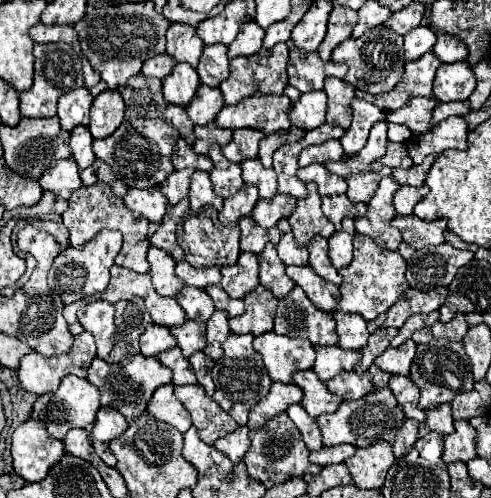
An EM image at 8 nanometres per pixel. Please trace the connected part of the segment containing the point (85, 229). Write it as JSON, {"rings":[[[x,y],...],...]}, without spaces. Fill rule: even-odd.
{"rings":[[[94,184],[94,186],[82,186],[68,198],[68,210],[62,214],[64,226],[70,232],[70,246],[80,248],[88,240],[92,240],[100,230],[120,230],[124,236],[124,244],[120,254],[116,256],[116,266],[124,266],[134,272],[148,272],[150,264],[146,258],[146,252],[150,248],[148,242],[148,224],[140,216],[134,216],[128,208],[124,208],[124,202],[118,200],[112,190],[106,184]]]}

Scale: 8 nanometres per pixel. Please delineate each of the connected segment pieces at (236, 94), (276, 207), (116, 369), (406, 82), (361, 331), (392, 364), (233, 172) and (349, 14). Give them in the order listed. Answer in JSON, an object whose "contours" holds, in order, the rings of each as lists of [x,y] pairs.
{"contours":[[[[278,44],[270,50],[262,48],[254,56],[234,58],[230,62],[230,76],[226,78],[226,82],[220,84],[224,102],[226,104],[238,104],[240,100],[254,96],[254,94],[282,94],[286,84],[288,84],[286,62],[288,62],[288,44]]],[[[278,194],[274,196],[274,200],[266,202],[266,200],[258,200],[254,212],[252,212],[252,218],[262,226],[262,228],[272,228],[276,226],[278,220],[282,218],[288,218],[296,208],[296,198],[292,196],[284,196],[284,194]]],[[[136,354],[134,358],[132,356],[124,358],[118,364],[110,364],[102,358],[94,358],[88,368],[88,382],[100,390],[102,406],[112,406],[130,422],[136,416],[148,412],[148,402],[152,400],[154,390],[172,382],[172,370],[164,366],[158,358],[146,358],[142,354]]],[[[428,52],[426,56],[422,56],[414,62],[406,62],[406,70],[404,70],[402,80],[390,92],[372,96],[372,94],[366,94],[362,90],[356,90],[356,96],[372,102],[382,112],[394,112],[394,110],[402,108],[412,96],[430,98],[434,72],[436,72],[438,64],[440,64],[440,60],[432,52]]],[[[334,312],[336,320],[336,332],[338,332],[338,346],[346,350],[362,350],[368,340],[368,328],[366,320],[358,314],[348,314],[348,312]]],[[[406,340],[406,344],[402,344],[400,348],[388,348],[382,356],[374,360],[374,364],[390,374],[410,376],[410,364],[414,356],[416,356],[416,344],[414,340]]],[[[220,146],[210,148],[208,158],[214,162],[214,170],[210,172],[210,180],[214,184],[214,192],[220,198],[230,198],[234,196],[242,186],[242,176],[240,176],[240,164],[230,164],[224,160]]],[[[334,6],[332,12],[330,12],[330,18],[328,18],[328,32],[326,32],[326,38],[322,40],[320,48],[318,48],[318,54],[324,62],[330,60],[330,54],[332,50],[342,44],[344,40],[348,40],[352,36],[352,24],[358,20],[356,12],[350,10],[350,8],[340,8],[340,6]]]]}

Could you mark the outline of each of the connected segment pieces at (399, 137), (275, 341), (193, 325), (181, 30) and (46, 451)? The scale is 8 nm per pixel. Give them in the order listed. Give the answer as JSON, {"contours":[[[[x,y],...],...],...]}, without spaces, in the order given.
{"contours":[[[[388,122],[388,140],[390,142],[408,142],[414,134],[412,130],[406,126],[406,124],[394,124],[394,122]]],[[[264,332],[254,338],[254,350],[262,356],[270,378],[282,384],[290,384],[296,372],[310,370],[316,358],[316,350],[308,340],[280,336],[276,332]]],[[[186,320],[182,326],[172,328],[170,332],[176,336],[178,346],[182,348],[186,358],[190,358],[194,352],[200,352],[206,348],[206,324],[204,322]]],[[[172,24],[166,32],[166,52],[176,62],[186,62],[192,68],[198,66],[202,54],[202,40],[198,38],[196,30],[186,24]]],[[[26,420],[16,428],[12,434],[12,458],[14,458],[14,472],[22,476],[26,482],[40,482],[46,478],[50,466],[58,464],[62,456],[66,454],[64,450],[64,440],[52,438],[46,430],[46,424],[42,420]]]]}

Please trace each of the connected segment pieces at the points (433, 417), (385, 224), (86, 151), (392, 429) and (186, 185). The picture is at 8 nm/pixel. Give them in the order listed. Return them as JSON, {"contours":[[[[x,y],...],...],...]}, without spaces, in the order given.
{"contours":[[[[442,404],[442,408],[438,410],[426,410],[426,422],[424,426],[428,430],[434,430],[434,432],[440,432],[444,436],[448,436],[450,432],[454,432],[454,426],[452,426],[452,410],[450,410],[450,404]]],[[[384,176],[372,200],[368,202],[368,212],[362,218],[356,218],[356,232],[372,238],[384,250],[396,250],[402,242],[398,228],[392,226],[396,216],[392,206],[392,196],[400,186],[394,182],[392,176]]],[[[76,126],[70,132],[70,148],[72,148],[72,158],[76,160],[80,170],[88,168],[96,158],[92,152],[92,136],[86,126]]],[[[390,388],[366,394],[358,400],[344,400],[344,404],[334,414],[322,414],[316,418],[322,432],[324,446],[336,446],[336,444],[348,442],[348,444],[354,444],[356,448],[366,448],[382,440],[394,442],[404,420],[406,420],[404,410],[396,402]]],[[[174,170],[162,184],[162,194],[168,198],[170,204],[178,204],[182,198],[188,198],[190,192],[190,178],[192,178],[192,170]]]]}

